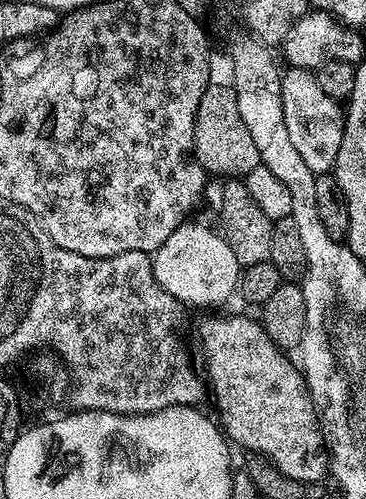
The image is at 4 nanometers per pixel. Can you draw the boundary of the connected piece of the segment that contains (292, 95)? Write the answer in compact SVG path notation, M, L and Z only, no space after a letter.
M286 69L281 75L281 95L283 120L291 135L291 144L295 144L299 156L303 156L303 161L313 174L330 173L335 156L339 156L339 144L343 144L345 110L342 103L319 88L316 73L312 70Z

